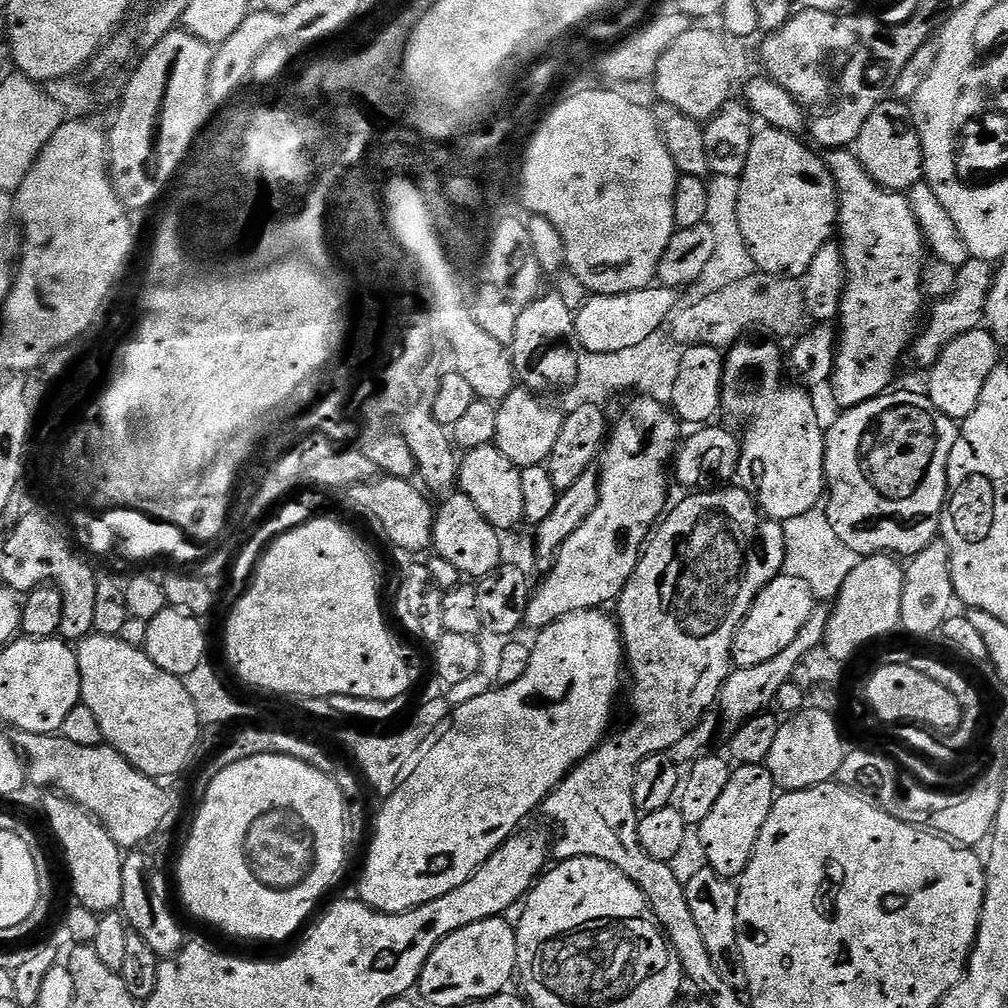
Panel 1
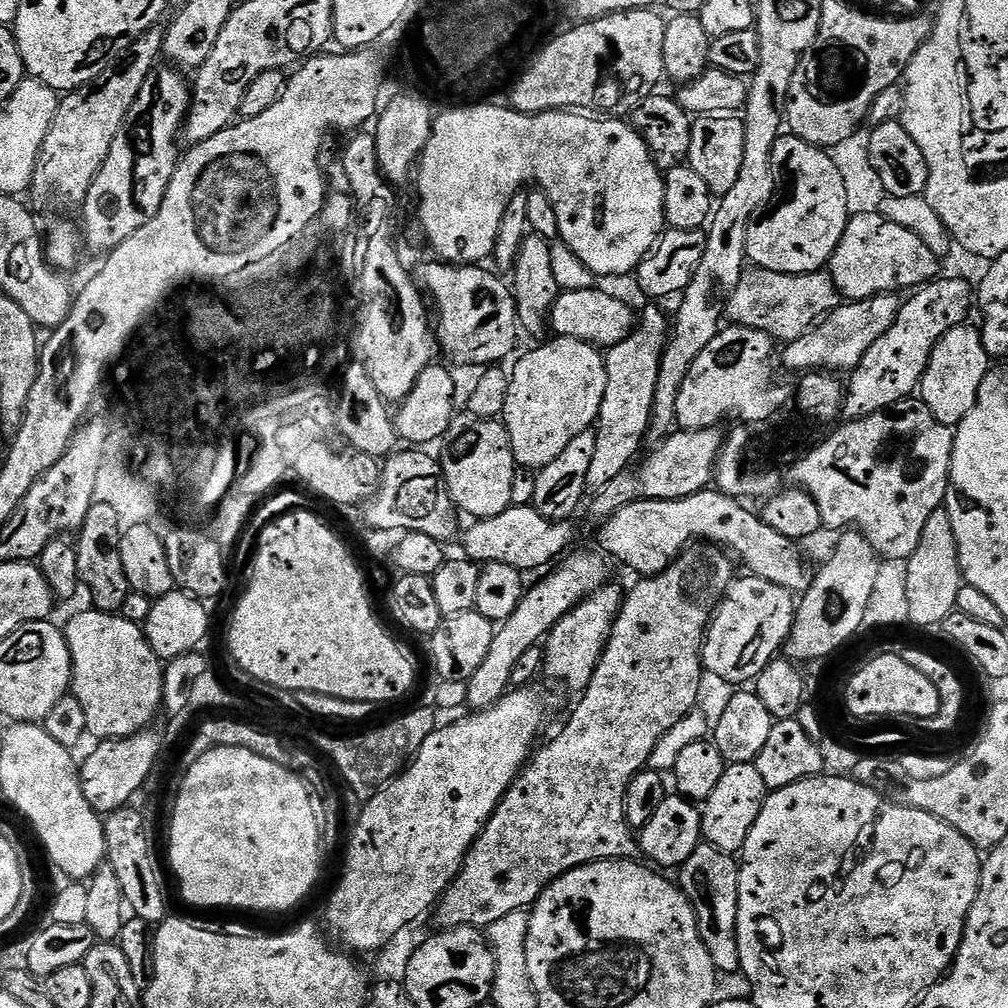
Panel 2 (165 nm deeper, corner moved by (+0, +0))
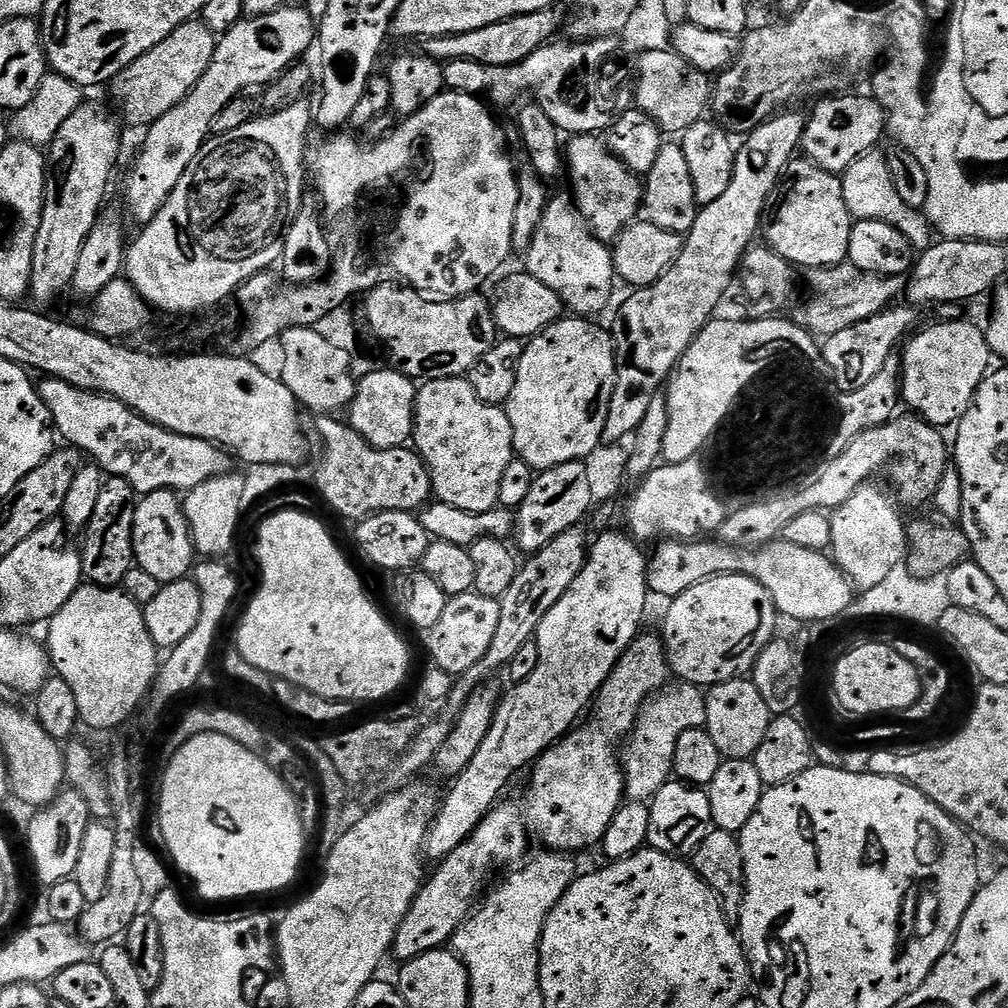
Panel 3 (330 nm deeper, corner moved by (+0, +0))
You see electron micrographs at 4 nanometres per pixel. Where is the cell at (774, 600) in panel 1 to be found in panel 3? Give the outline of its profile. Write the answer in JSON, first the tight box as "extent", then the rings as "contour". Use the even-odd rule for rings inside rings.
{"extent":[662,574,776,690],"contour":[[[733,574],[712,576],[708,580],[690,586],[682,594],[671,597],[668,613],[664,616],[662,643],[668,655],[671,675],[677,681],[694,684],[705,690],[727,680],[738,680],[751,673],[758,654],[774,638],[776,607],[770,594],[754,578]]]}

